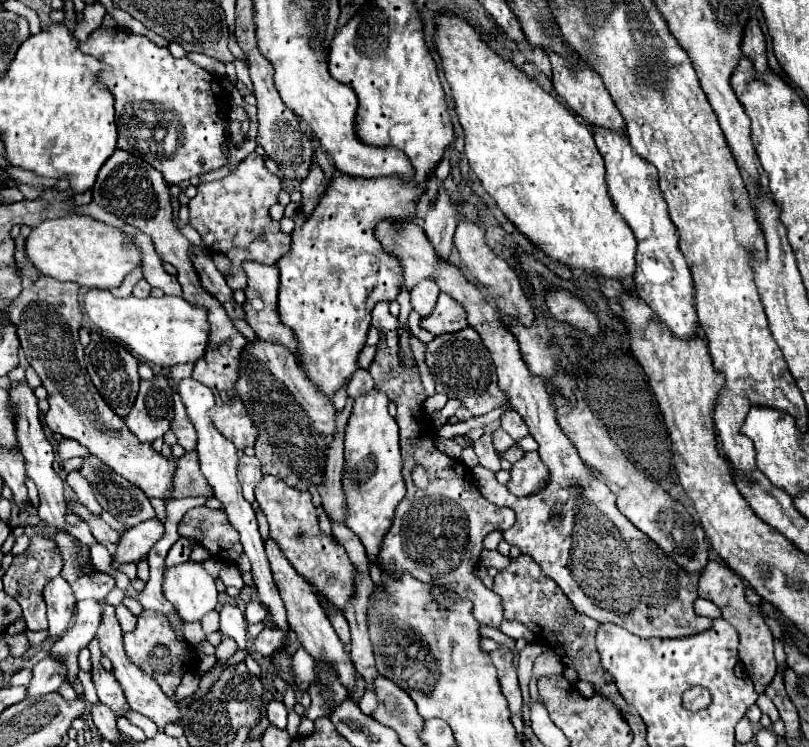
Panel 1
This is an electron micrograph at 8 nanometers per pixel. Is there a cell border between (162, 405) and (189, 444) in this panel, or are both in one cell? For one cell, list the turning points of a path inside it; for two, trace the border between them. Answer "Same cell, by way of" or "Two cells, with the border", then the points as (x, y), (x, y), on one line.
Two cells, with the border (171, 429), (171, 422), (175, 415), (173, 400), (173, 396), (175, 393)

